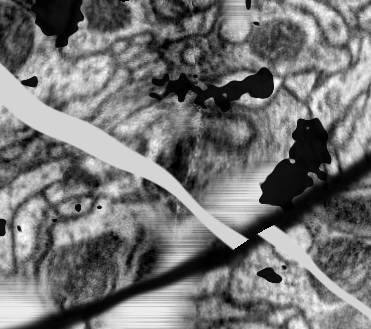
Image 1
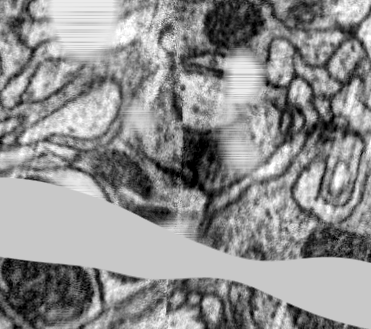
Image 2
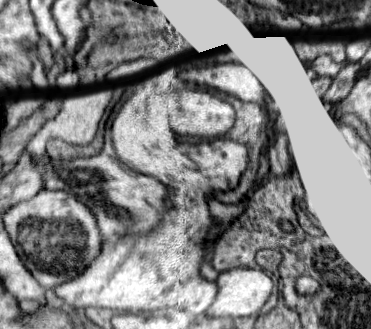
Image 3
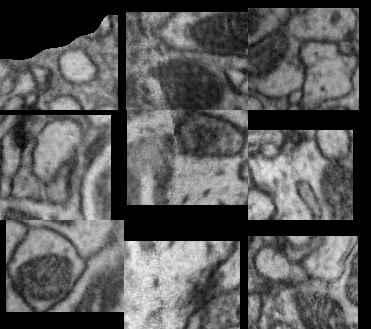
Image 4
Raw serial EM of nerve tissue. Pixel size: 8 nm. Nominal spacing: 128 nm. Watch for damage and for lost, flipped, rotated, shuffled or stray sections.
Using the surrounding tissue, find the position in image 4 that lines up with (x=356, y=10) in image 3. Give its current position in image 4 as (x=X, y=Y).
(x=284, y=38)

